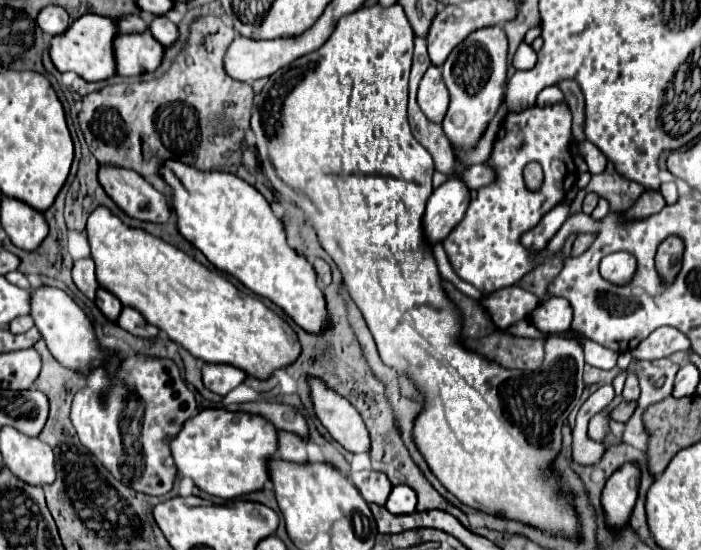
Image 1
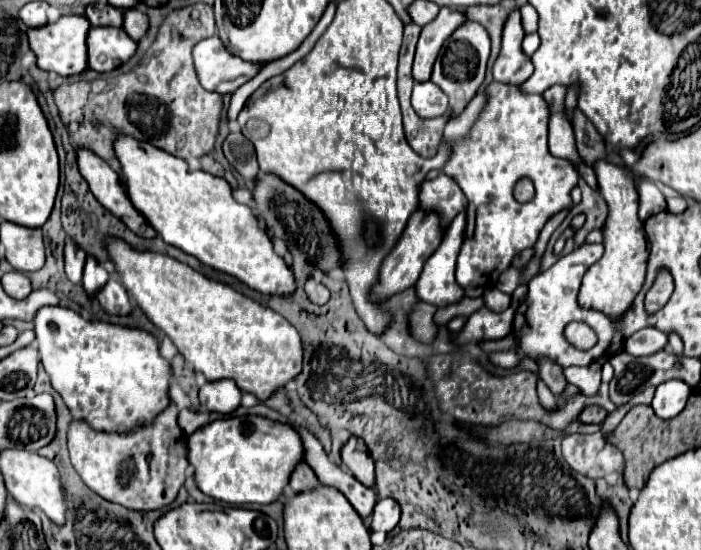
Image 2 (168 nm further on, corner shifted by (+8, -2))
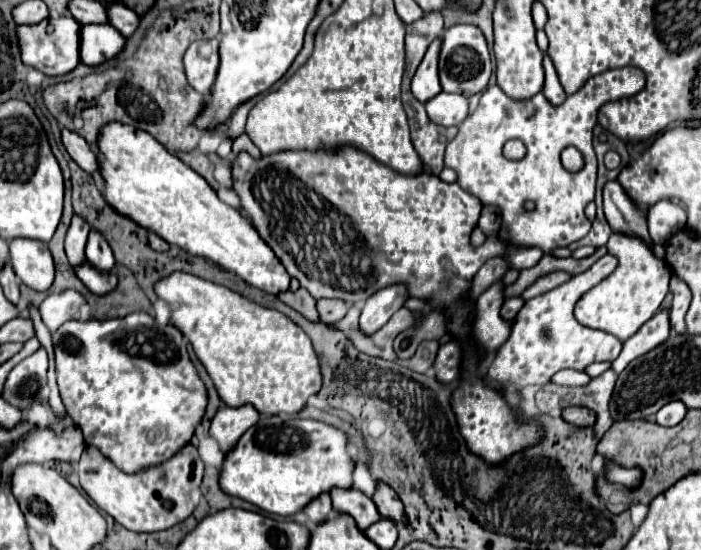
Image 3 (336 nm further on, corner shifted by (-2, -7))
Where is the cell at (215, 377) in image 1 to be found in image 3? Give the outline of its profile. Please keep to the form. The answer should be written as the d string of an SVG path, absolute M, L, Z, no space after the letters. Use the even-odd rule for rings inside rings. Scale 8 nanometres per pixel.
M222 403L212 419L210 435L220 443L220 449L226 453L230 451L230 447L234 447L240 435L246 429L250 429L256 421L258 421L258 411L250 403L240 407L228 407Z

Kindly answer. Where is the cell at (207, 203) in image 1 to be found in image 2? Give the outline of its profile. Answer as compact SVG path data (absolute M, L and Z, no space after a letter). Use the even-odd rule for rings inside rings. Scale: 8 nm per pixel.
M120 134L120 138L116 138L114 150L122 166L122 172L120 172L122 184L126 186L126 194L132 200L132 206L148 220L148 224L162 236L166 244L172 244L184 250L186 254L196 256L202 264L214 270L236 276L240 282L244 282L246 286L262 294L292 294L294 292L292 270L274 252L272 240L266 234L266 230L258 226L258 220L252 208L238 204L232 198L230 184L224 178L216 178L204 170L190 170L184 160L126 134Z

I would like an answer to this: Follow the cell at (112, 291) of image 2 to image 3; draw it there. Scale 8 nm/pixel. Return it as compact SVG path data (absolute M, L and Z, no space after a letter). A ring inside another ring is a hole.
M84 263L82 267L76 267L76 275L96 295L106 295L118 285L118 279L116 279L114 273L100 273L90 263Z

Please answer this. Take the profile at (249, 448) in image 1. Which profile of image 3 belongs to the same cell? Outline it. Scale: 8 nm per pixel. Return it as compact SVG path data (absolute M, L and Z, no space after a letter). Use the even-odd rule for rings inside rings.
M278 415L278 421L266 417L238 439L224 455L218 483L230 497L244 499L262 511L290 517L322 491L352 487L352 471L354 461L346 453L342 431L320 421Z

